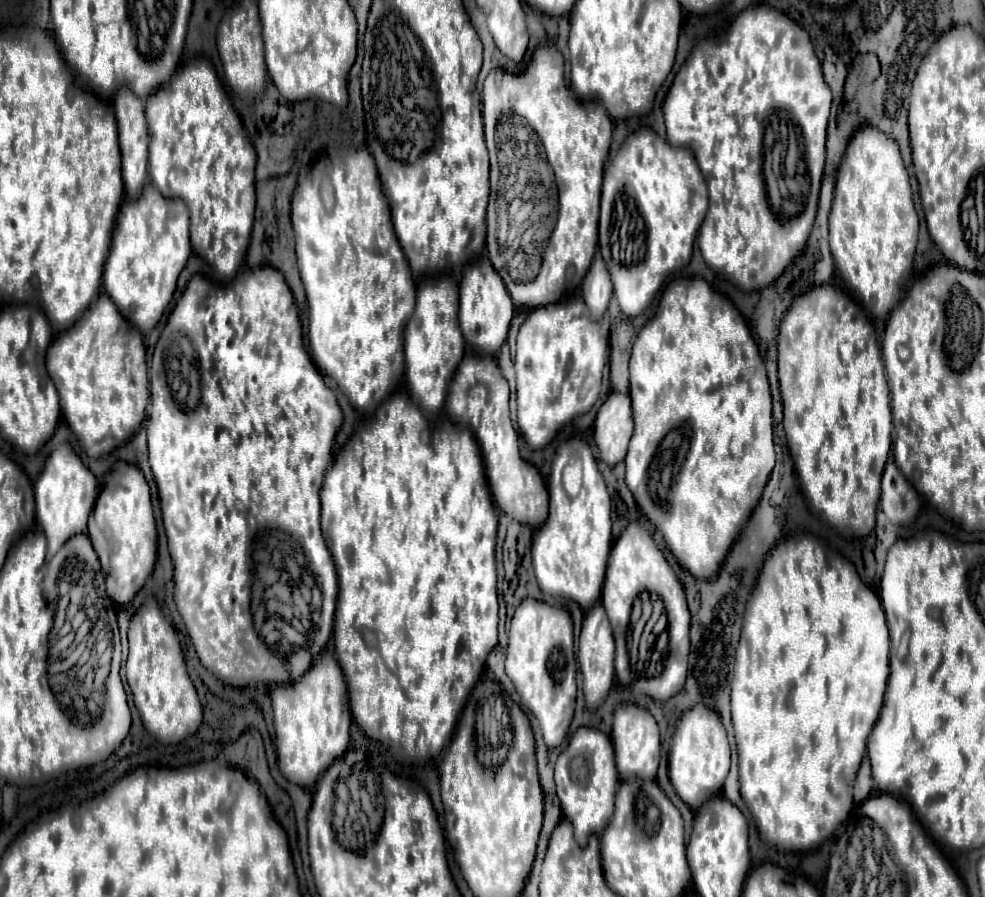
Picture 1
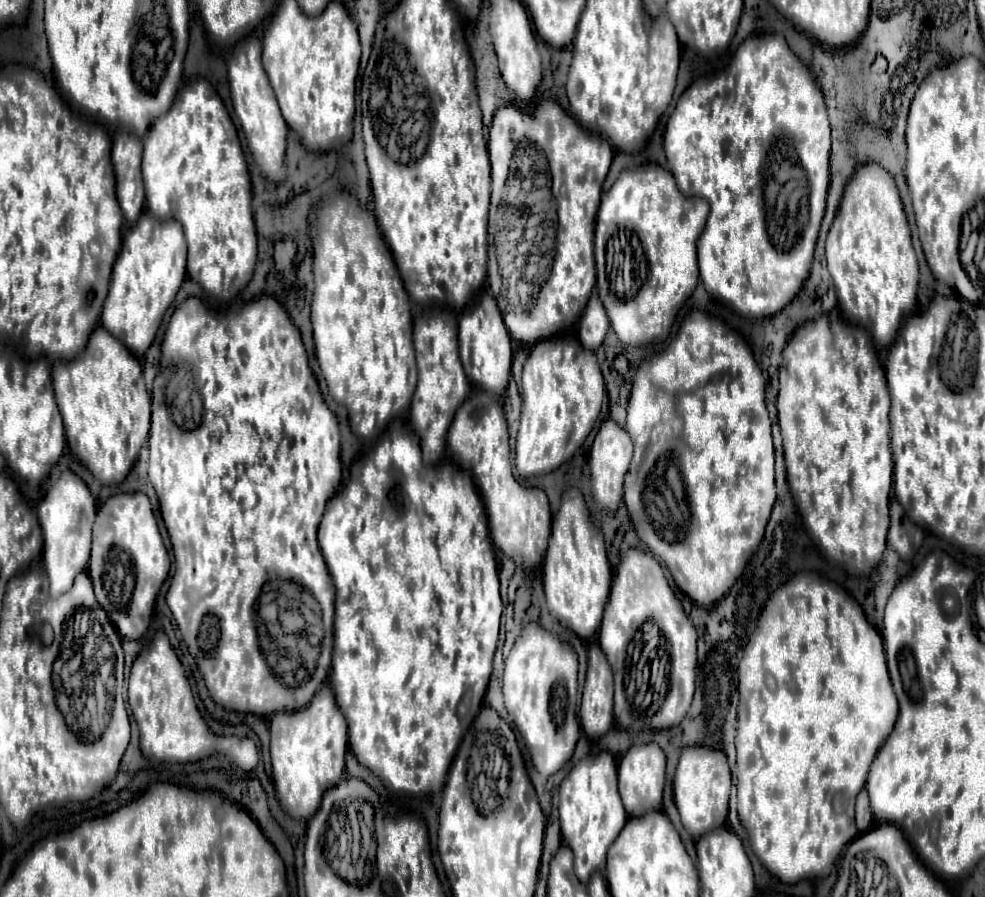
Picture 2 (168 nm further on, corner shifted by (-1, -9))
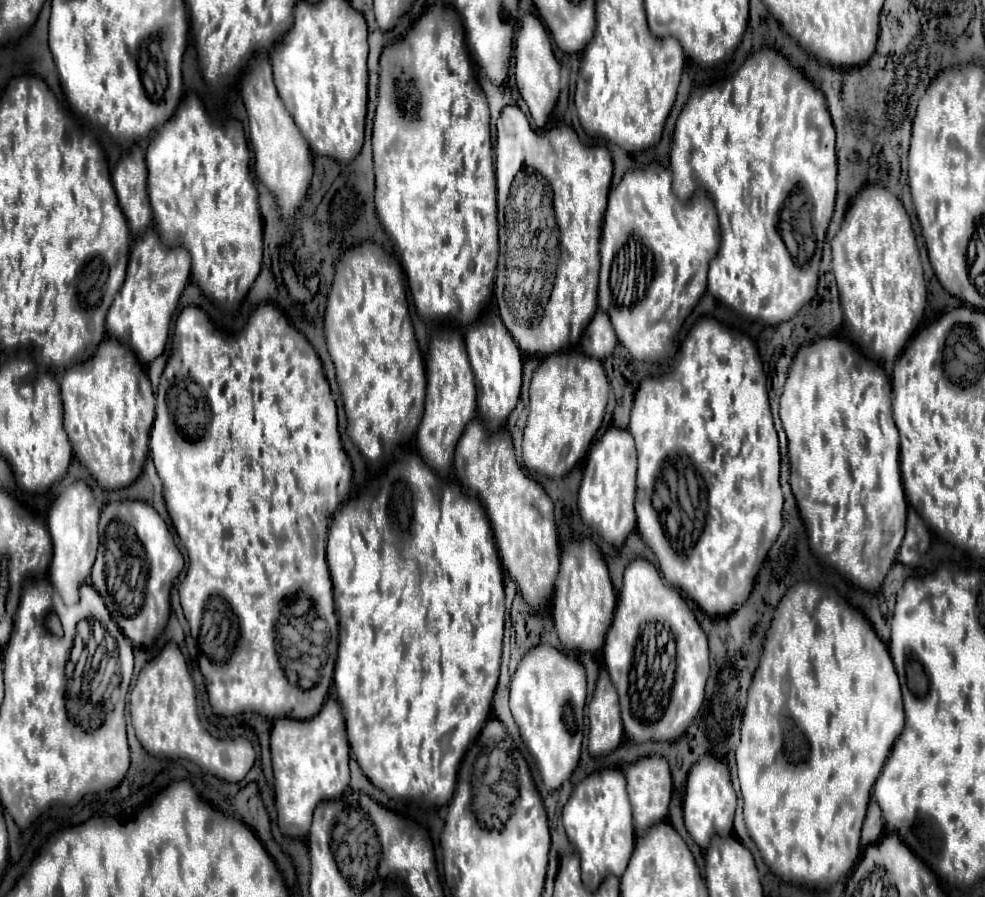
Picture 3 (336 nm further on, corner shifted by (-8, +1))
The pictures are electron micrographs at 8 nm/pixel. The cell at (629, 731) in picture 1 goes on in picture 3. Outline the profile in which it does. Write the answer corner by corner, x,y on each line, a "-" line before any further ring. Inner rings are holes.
660,756
642,758
626,768
626,780
628,780
632,814
634,814
634,828
636,828
636,834
642,836
654,824
664,822
668,816
668,804
672,798
672,778
670,778
668,762
666,762
666,758
660,758

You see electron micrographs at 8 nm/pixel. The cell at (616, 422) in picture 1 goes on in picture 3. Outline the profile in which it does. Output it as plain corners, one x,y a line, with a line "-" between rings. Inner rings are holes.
610,428
606,434
596,442
588,454
580,492
578,492
578,512
582,522
588,528
596,528
602,538
622,548
628,534
636,528
636,514
634,514
634,496
636,496
636,452
634,440
628,430

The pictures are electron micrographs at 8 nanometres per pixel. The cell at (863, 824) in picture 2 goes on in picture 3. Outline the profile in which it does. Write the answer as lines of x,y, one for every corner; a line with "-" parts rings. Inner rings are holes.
870,800
870,806
868,806
868,814
866,814
866,820
864,820
864,826
862,826
862,846
870,846
874,842
880,840
884,832
884,820
882,820
882,812
876,804
876,800

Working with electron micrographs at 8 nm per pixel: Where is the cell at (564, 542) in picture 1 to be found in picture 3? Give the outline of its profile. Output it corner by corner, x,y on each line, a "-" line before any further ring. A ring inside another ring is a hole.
590,540
566,544
552,600
552,618
562,646
588,654
600,652
606,634
612,626
614,608
616,608
616,592
612,588
606,562
598,552
596,544

